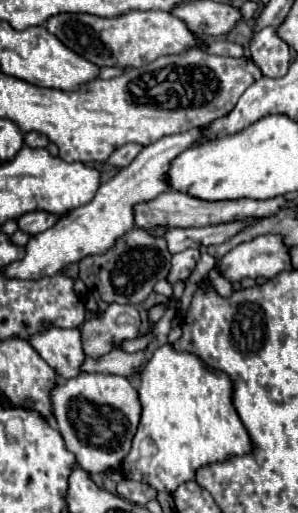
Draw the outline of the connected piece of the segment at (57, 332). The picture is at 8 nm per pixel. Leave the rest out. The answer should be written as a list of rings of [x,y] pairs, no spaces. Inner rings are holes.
[[[45,323],[45,329],[29,337],[31,347],[55,369],[63,379],[79,375],[79,365],[85,359],[77,329],[59,329]]]

